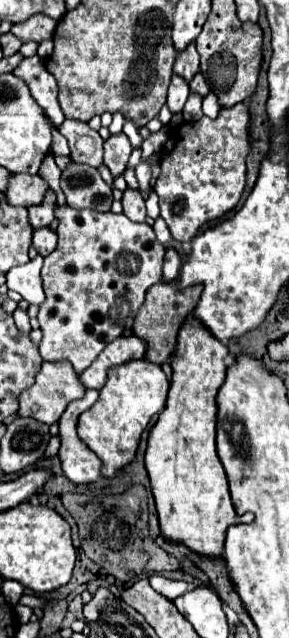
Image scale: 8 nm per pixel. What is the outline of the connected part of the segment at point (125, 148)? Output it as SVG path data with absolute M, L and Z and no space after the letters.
M123 133L111 135L105 141L103 163L109 167L113 179L119 177L119 175L123 175L123 171L127 167L127 161L129 161L129 155L131 155L131 143L129 143L129 139Z

